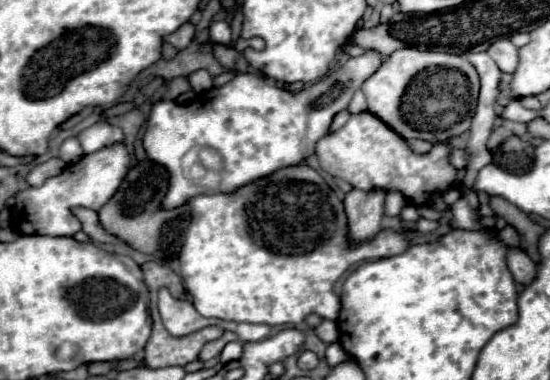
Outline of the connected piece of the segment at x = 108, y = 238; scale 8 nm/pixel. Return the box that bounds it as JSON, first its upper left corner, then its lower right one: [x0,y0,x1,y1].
[74,209,116,243]

